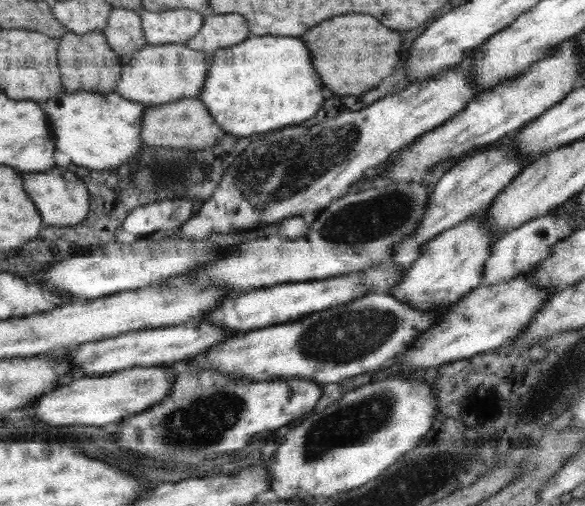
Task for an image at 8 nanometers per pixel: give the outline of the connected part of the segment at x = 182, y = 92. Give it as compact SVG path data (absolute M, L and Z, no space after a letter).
M147 44L122 63L116 92L122 98L144 106L159 106L200 95L211 65L209 54L188 48L185 44Z

